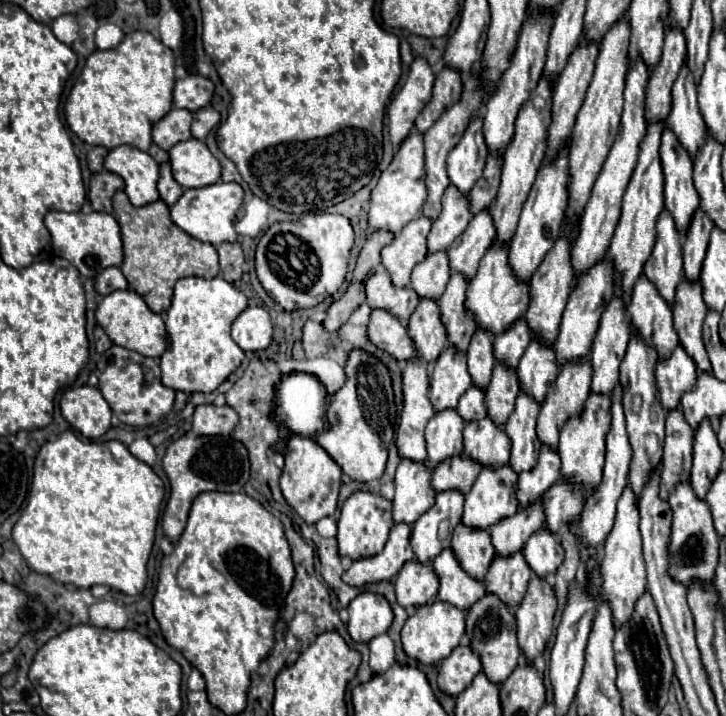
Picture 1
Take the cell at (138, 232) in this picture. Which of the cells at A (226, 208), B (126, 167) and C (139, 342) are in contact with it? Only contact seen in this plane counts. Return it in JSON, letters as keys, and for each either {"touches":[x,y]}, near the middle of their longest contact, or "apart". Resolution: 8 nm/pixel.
{"A":{"touches":[186,233]},"B":{"touches":[137,205]},"C":{"touches":[144,301]}}

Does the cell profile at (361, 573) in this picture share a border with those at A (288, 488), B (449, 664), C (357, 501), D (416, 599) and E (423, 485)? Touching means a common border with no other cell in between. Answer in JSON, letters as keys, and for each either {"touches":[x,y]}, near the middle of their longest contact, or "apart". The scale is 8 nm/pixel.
{"A":"apart","B":"apart","C":{"touches":[379,552]},"D":{"touches":[401,568]},"E":{"touches":[403,523]}}

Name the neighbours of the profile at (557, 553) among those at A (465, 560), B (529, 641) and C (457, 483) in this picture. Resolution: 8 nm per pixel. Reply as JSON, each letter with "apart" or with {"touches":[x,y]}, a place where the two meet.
{"A":"apart","B":{"touches":[539,577]},"C":"apart"}

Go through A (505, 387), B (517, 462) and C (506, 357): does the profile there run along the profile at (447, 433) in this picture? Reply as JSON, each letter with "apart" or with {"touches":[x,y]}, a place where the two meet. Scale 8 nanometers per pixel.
{"A":"apart","B":"apart","C":"apart"}

